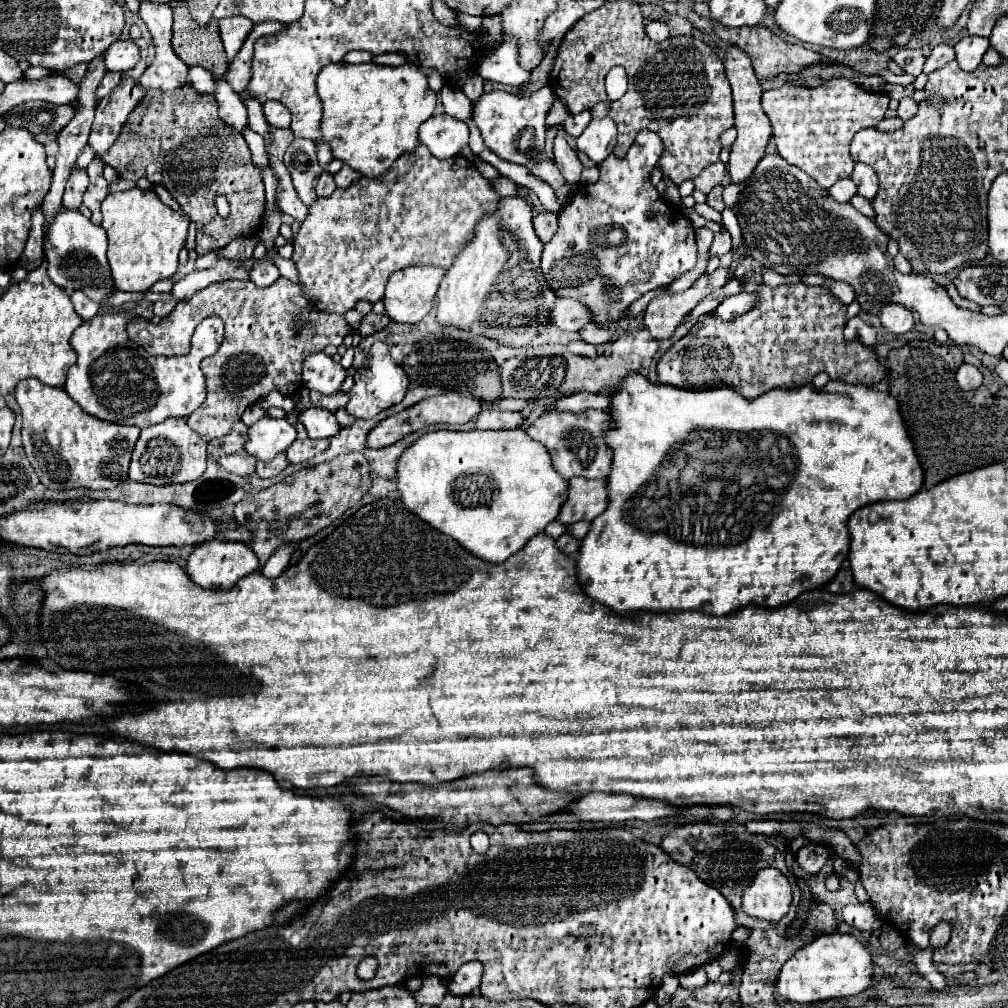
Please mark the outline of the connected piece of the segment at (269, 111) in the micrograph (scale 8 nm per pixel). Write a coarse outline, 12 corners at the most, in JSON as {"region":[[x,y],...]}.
{"region":[[268,101],[262,109],[272,127],[290,127],[290,111]]}

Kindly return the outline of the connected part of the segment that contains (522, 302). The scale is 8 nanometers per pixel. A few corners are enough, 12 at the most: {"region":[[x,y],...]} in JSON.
{"region":[[500,199],[438,287],[438,325],[516,349],[552,325],[532,207]]}

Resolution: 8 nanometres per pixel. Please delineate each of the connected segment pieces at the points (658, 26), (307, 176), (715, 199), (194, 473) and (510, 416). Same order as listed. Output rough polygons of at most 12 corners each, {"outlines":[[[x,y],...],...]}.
{"outlines":[[[660,21],[648,23],[646,33],[652,41],[670,37],[668,27]],[[294,139],[284,155],[306,207],[318,199],[316,145]],[[716,185],[710,193],[706,203],[722,211],[722,185]],[[184,417],[142,429],[132,481],[198,479],[206,441]],[[486,407],[474,419],[476,429],[516,429],[524,417]]]}

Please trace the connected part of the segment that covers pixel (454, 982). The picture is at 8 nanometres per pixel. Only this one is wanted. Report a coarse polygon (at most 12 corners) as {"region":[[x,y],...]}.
{"region":[[468,961],[450,979],[458,997],[480,987],[482,965]]}

